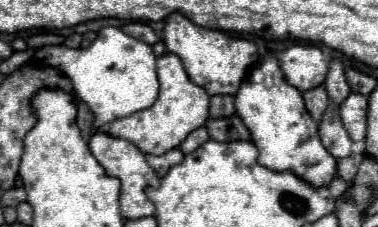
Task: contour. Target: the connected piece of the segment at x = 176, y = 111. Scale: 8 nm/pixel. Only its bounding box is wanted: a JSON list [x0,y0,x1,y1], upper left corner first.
[107,54,209,154]

